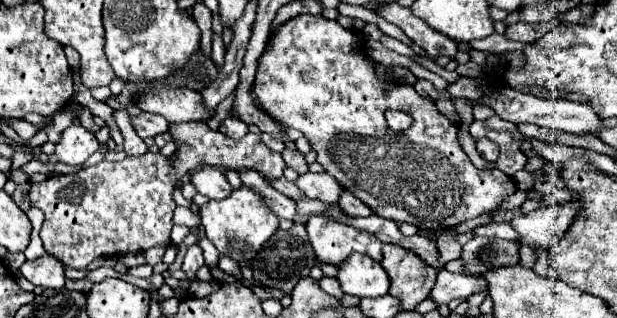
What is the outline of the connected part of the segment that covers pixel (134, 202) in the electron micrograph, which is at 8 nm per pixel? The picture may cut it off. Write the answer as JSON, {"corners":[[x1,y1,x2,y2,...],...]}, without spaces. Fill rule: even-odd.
{"corners":[[208,123,169,124,168,131,172,139,178,141,172,157,164,157,162,153,144,153,140,157,126,157,120,163,102,161,72,175,50,175,42,183,32,183,28,197,32,207,38,207,44,213,40,237,44,249,52,257,60,259,68,267,84,269,98,257,122,257,124,253,170,245,172,213,176,209,172,193,176,181,190,169,204,165,222,171,254,169,266,179,278,179,286,167,282,153,268,149,260,135,254,133,236,141,210,129]]}

